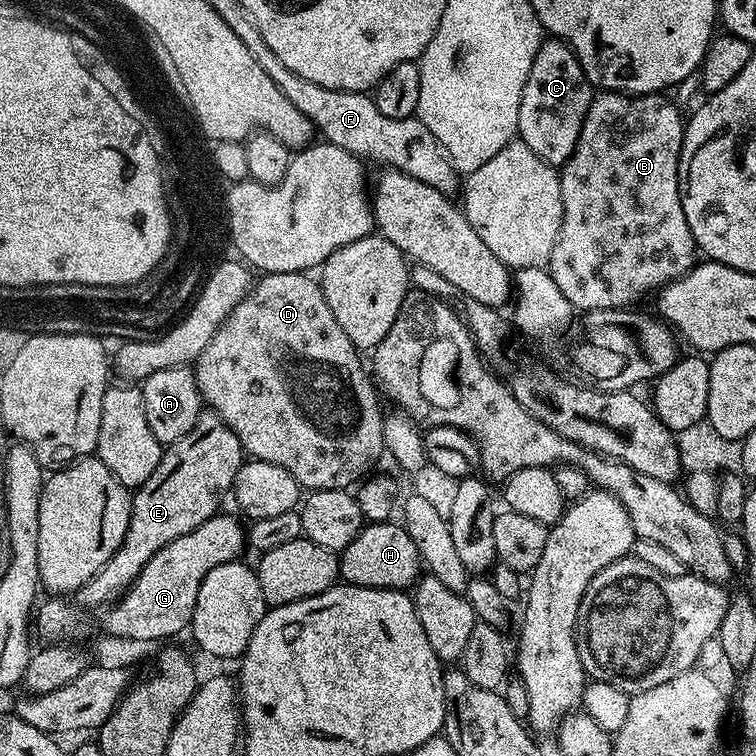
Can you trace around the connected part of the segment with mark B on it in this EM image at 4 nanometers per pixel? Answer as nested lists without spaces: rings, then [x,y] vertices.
[[[601,91],[593,95],[590,110],[586,110],[586,118],[582,122],[582,134],[578,134],[578,146],[574,146],[574,154],[559,169],[562,194],[562,222],[558,230],[557,241],[554,242],[553,253],[550,254],[547,271],[555,285],[566,296],[576,310],[581,313],[594,310],[610,310],[611,308],[631,309],[643,296],[651,297],[659,293],[670,282],[684,276],[693,268],[698,260],[698,249],[690,234],[690,226],[686,226],[686,214],[682,214],[682,202],[678,190],[678,166],[680,151],[684,141],[685,117],[667,100],[667,95],[629,96],[626,92]]]

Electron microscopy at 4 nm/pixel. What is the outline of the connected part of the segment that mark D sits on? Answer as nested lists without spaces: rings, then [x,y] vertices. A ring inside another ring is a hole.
[[[269,272],[261,275],[251,285],[251,292],[244,300],[234,306],[232,312],[222,322],[220,328],[214,334],[209,345],[202,350],[194,363],[196,385],[200,391],[200,399],[211,411],[217,412],[226,426],[238,434],[238,442],[243,446],[245,453],[251,459],[262,462],[274,462],[274,466],[282,466],[294,474],[294,478],[300,483],[301,489],[334,490],[335,488],[351,489],[357,482],[363,481],[373,471],[371,469],[380,460],[380,455],[385,455],[384,447],[384,416],[380,412],[380,404],[376,401],[378,388],[370,375],[369,369],[360,361],[361,353],[346,338],[346,330],[338,326],[334,314],[330,314],[330,306],[326,306],[324,291],[311,275],[303,272],[287,272],[286,274],[274,274]]]

